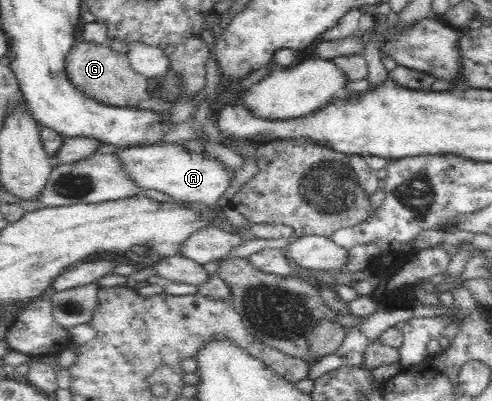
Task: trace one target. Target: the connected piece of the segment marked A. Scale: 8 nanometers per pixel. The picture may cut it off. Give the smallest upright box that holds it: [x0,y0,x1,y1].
[114,142,235,207]

